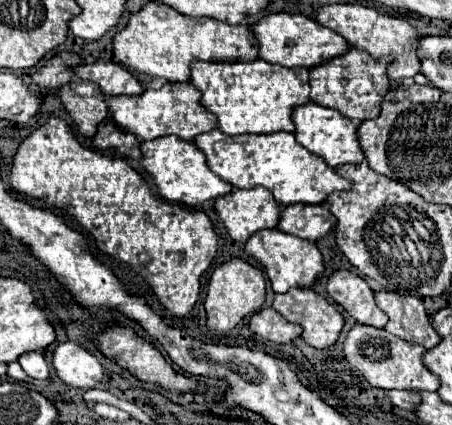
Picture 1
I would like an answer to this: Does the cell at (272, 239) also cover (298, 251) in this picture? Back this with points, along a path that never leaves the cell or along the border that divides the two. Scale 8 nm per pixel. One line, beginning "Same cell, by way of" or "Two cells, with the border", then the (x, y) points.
Same cell, by way of (285, 242)

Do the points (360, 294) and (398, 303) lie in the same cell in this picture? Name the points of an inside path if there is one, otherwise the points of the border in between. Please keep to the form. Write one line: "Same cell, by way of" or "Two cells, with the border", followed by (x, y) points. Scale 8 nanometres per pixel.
Two cells, with the border (375, 293), (374, 298), (376, 304), (378, 305), (378, 308), (380, 308), (380, 310), (383, 310), (387, 314), (387, 324), (384, 326), (384, 329)

